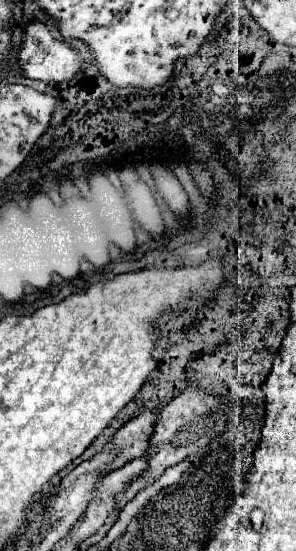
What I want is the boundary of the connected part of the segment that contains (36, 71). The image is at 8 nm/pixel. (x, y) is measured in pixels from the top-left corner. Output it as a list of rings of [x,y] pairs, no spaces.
[[[29,23],[23,29],[23,43],[19,51],[19,65],[21,65],[21,75],[29,79],[41,79],[41,81],[51,81],[51,83],[61,83],[69,81],[75,73],[81,71],[81,55],[71,49],[67,43],[53,39],[49,29],[43,23]]]

